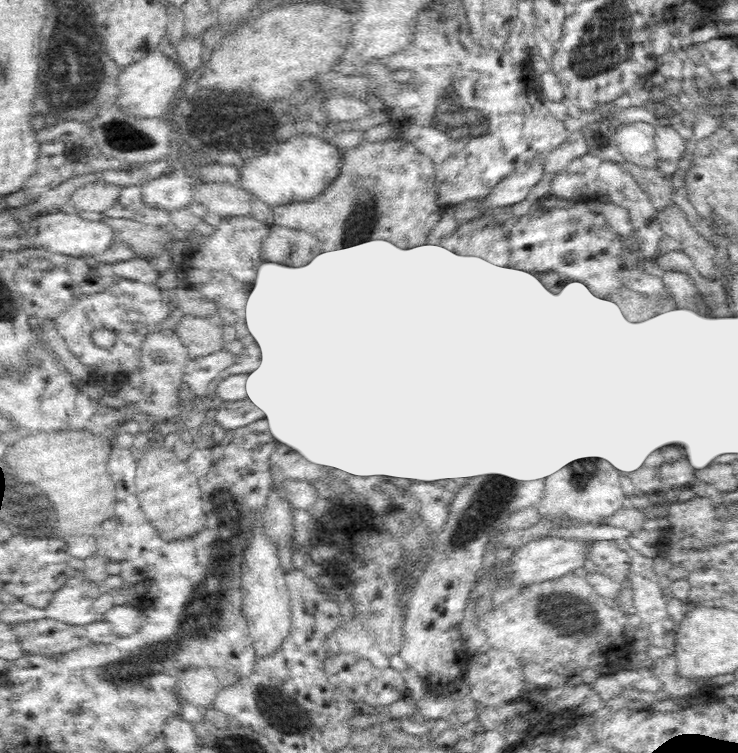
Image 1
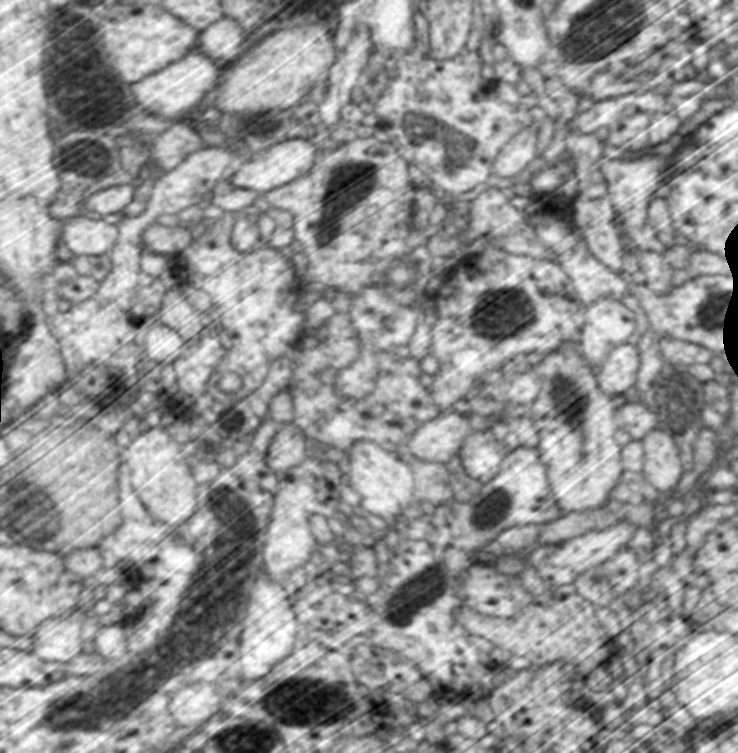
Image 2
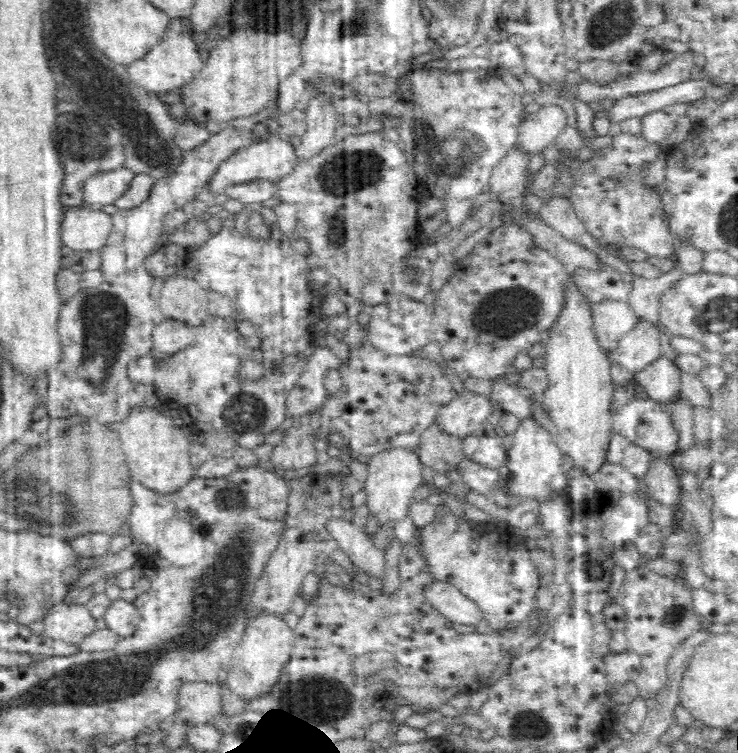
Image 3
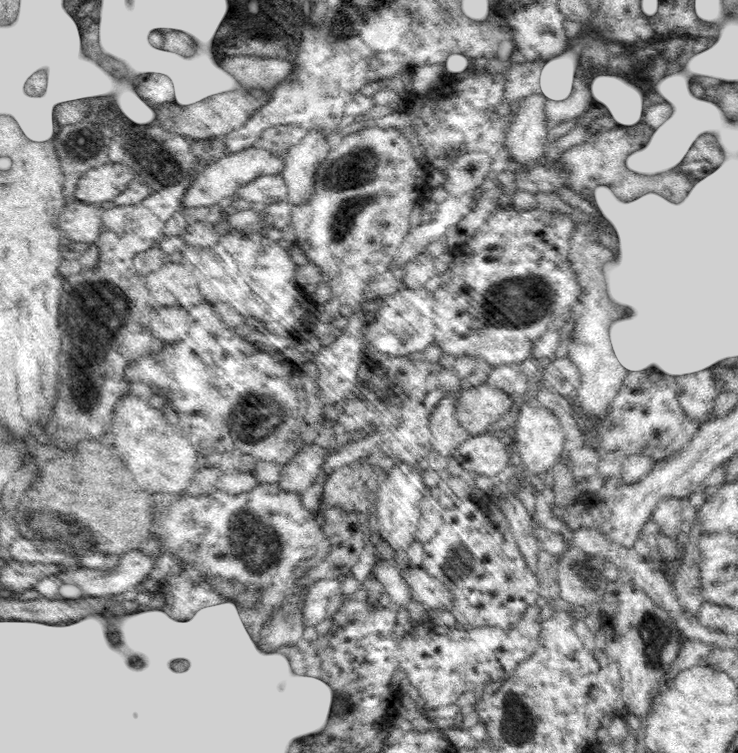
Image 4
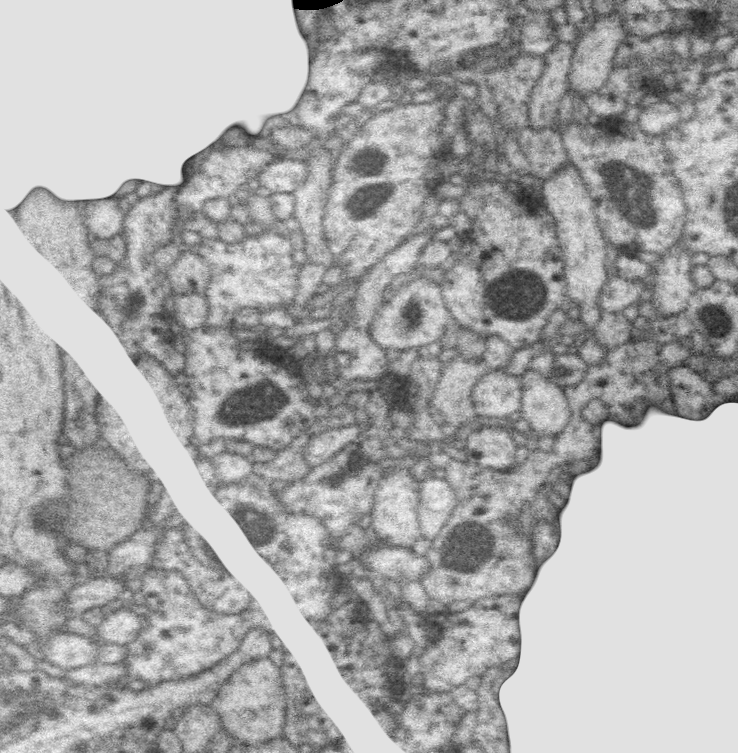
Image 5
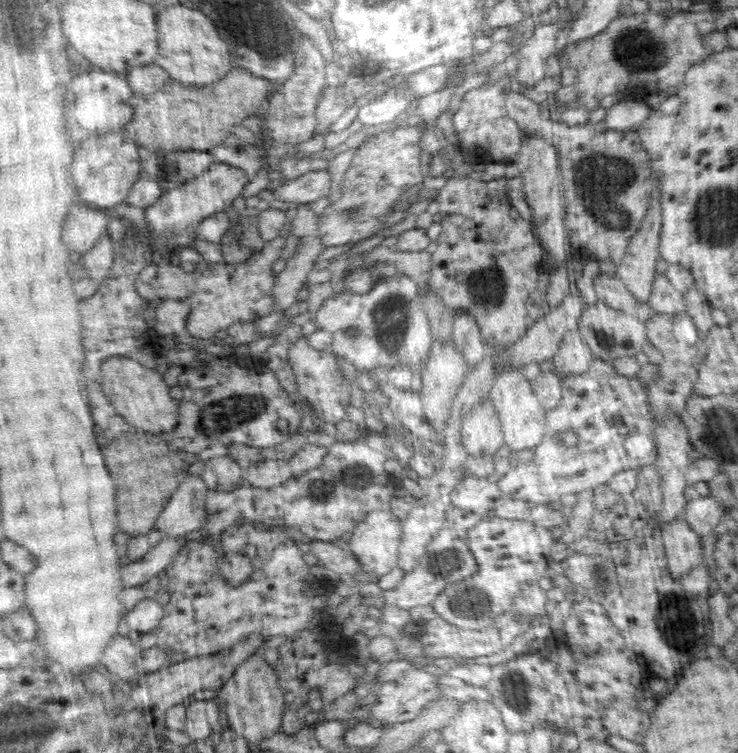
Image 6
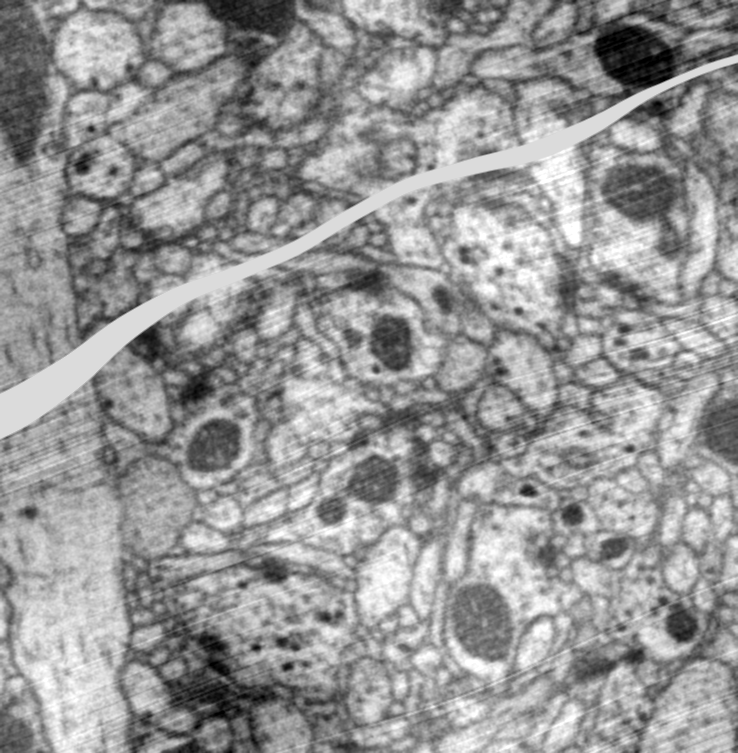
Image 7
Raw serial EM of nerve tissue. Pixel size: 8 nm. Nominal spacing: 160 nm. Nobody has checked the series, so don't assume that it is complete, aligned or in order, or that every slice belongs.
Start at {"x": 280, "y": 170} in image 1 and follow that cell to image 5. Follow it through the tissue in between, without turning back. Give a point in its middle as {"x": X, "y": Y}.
{"x": 220, "y": 174}

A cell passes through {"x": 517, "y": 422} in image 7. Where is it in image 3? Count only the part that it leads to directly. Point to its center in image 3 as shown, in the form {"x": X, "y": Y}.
{"x": 462, "y": 416}

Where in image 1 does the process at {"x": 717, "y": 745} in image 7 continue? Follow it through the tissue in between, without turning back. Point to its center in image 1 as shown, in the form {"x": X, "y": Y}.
{"x": 716, "y": 639}

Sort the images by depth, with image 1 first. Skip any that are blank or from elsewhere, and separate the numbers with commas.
1, 2, 3, 4, 5, 6, 7

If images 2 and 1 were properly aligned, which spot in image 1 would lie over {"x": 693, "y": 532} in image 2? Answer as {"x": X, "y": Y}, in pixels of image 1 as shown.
{"x": 681, "y": 534}

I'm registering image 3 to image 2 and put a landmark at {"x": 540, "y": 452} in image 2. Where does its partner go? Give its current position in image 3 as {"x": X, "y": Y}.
{"x": 545, "y": 441}

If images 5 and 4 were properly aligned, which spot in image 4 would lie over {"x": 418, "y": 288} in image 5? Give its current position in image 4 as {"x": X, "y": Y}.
{"x": 406, "y": 297}

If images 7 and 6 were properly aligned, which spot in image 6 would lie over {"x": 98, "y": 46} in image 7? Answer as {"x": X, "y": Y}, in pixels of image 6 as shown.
{"x": 104, "y": 29}

